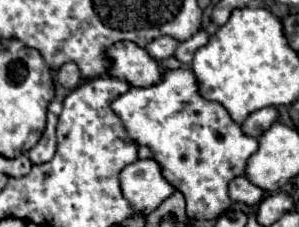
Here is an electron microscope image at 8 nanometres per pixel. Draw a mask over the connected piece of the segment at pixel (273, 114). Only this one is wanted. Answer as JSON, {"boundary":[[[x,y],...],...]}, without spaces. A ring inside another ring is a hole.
{"boundary":[[[263,107],[259,111],[253,111],[243,123],[241,129],[249,137],[259,137],[263,131],[267,131],[277,121],[277,109],[275,107]]]}

